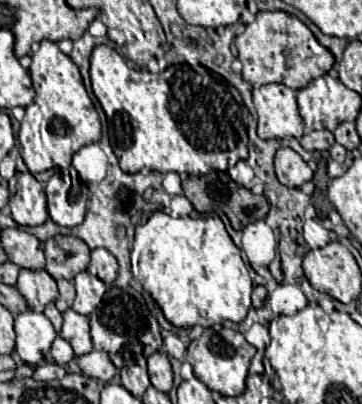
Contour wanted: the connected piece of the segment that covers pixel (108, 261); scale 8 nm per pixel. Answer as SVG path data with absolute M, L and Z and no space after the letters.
M106 248L92 250L92 262L88 272L106 284L112 284L118 276L118 262Z

